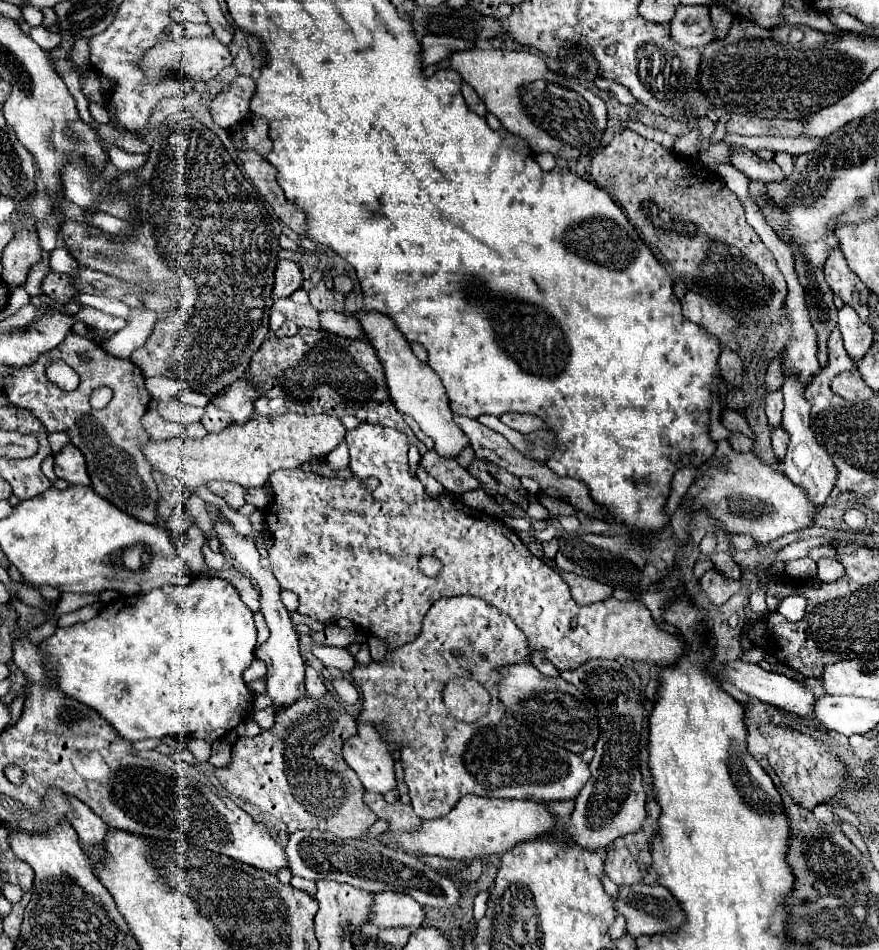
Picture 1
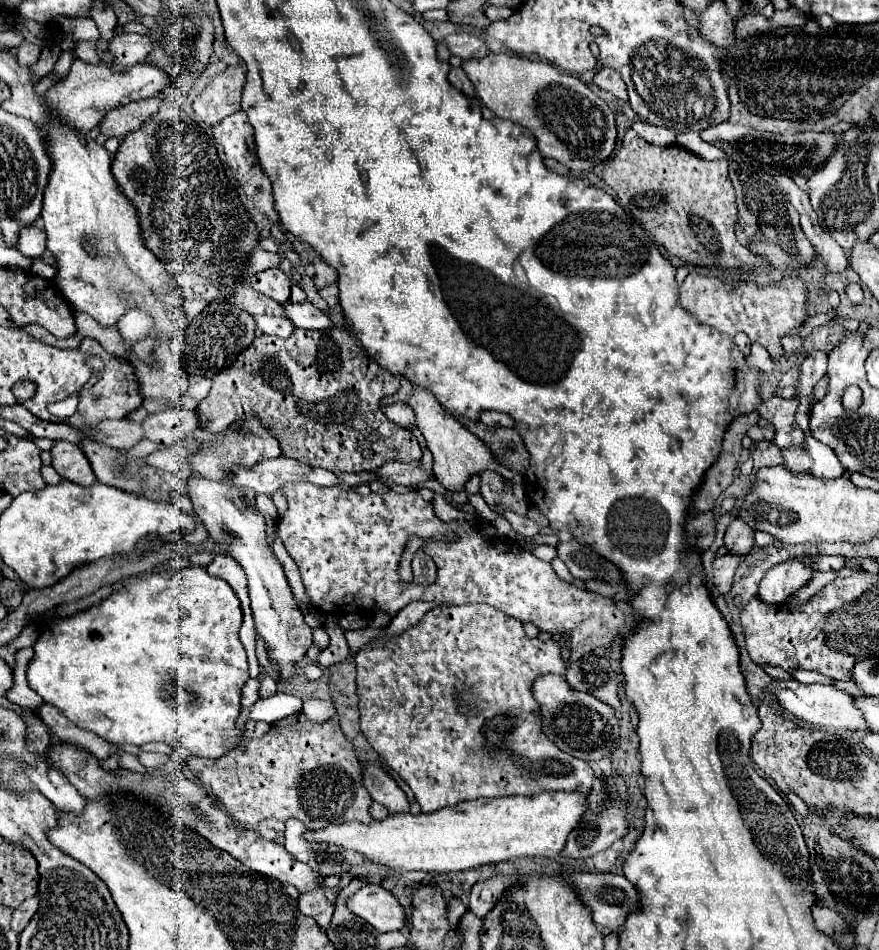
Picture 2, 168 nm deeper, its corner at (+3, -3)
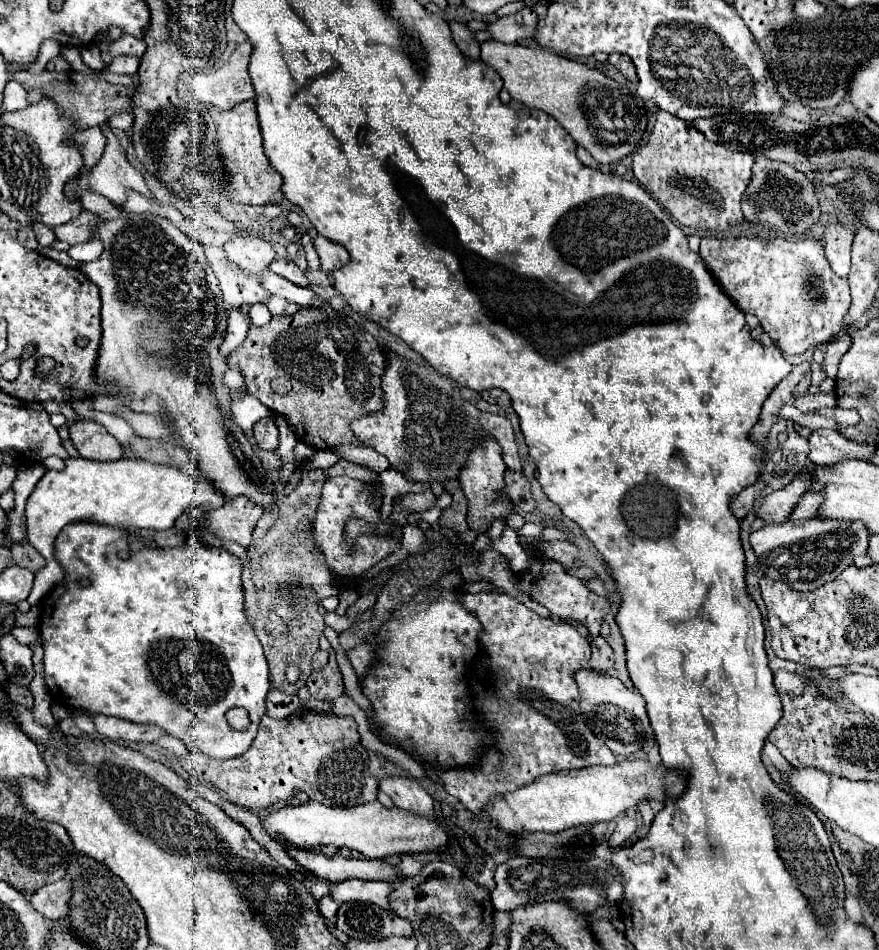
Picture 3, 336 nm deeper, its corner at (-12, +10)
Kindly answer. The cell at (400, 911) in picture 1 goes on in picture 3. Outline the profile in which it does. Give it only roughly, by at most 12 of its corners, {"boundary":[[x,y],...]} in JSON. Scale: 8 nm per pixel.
{"boundary":[[345,880],[331,884],[335,902],[369,902],[391,910],[389,882]]}

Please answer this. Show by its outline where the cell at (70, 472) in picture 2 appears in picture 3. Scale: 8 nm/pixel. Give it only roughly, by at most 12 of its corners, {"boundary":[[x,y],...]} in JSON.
{"boundary":[[81,420],[69,428],[79,454],[119,460],[123,446],[105,426]]}

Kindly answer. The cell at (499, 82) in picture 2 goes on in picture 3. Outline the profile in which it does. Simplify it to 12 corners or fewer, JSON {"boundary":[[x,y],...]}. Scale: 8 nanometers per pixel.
{"boundary":[[497,40],[481,60],[597,162],[647,128],[643,98],[545,48]]}

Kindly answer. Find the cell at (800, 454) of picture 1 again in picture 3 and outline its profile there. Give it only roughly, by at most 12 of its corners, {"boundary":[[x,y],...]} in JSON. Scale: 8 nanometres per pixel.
{"boundary":[[701,238],[769,336],[823,346],[849,284],[819,240]]}

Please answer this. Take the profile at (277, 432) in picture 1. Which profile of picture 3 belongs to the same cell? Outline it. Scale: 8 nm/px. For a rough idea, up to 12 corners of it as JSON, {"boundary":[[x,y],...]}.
{"boundary":[[263,418],[253,426],[253,440],[263,450],[277,448],[277,424]]}

